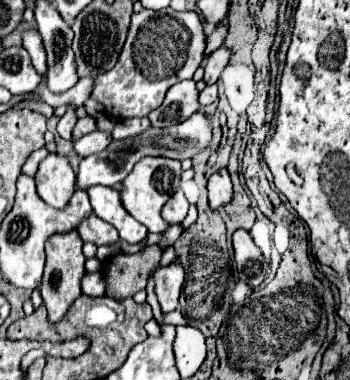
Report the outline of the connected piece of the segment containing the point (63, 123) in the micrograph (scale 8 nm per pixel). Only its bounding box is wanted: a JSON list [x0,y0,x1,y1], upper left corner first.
[58,106,76,140]

